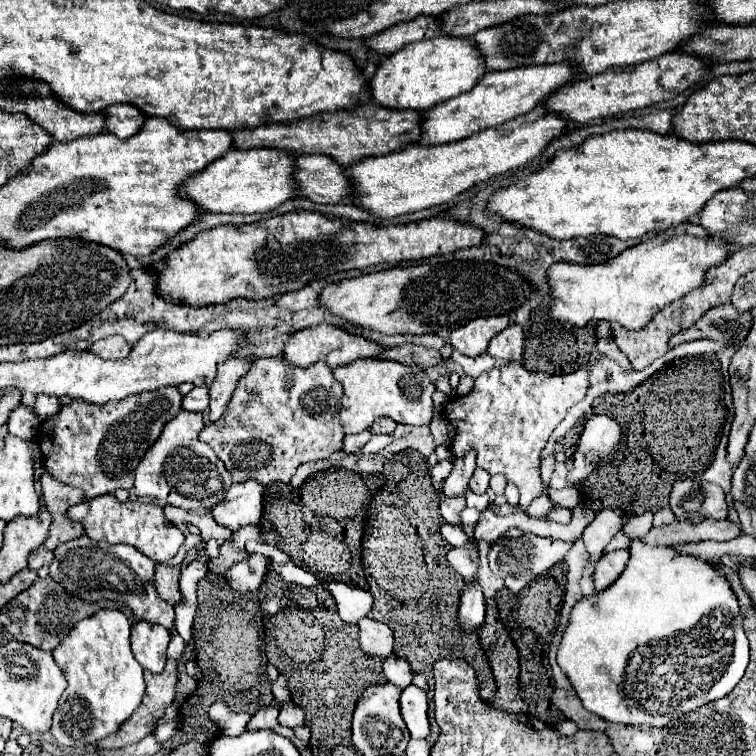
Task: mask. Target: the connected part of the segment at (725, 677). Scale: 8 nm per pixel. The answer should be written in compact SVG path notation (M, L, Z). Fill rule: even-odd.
M648 509L644 514L630 517L626 522L626 526L622 528L622 532L632 540L630 546L630 560L626 564L626 570L622 572L622 576L604 592L598 592L594 596L582 598L570 614L570 626L564 632L564 638L560 642L558 648L558 664L560 668L566 672L566 676L570 678L576 694L580 696L582 704L596 716L608 720L608 722L618 722L618 724L648 724L648 726L666 726L672 718L678 718L680 714L688 714L700 706L704 706L706 702L718 700L726 694L732 692L732 688L740 682L740 678L744 676L744 670L748 666L748 640L742 628L742 614L740 614L740 604L738 598L734 596L734 590L730 588L730 582L726 580L726 576L722 572L718 572L714 568L714 564L700 560L692 554L682 554L676 552L670 546L648 546L642 544L640 537L644 536L651 528L654 513Z

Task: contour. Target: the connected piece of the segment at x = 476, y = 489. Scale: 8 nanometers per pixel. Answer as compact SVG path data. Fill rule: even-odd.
M476 468L476 472L472 474L468 486L470 486L470 490L474 494L484 494L488 490L488 480L490 480L490 474L486 470L482 470L482 468Z

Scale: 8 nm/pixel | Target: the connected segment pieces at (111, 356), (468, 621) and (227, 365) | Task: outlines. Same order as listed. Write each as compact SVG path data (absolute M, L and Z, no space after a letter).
M110 336L104 340L98 340L90 352L98 354L104 360L118 360L118 358L126 358L128 352L132 350L132 346L122 338L122 336Z
M474 580L474 584L464 586L462 604L458 610L458 622L464 630L478 628L484 622L484 596L478 580Z
M228 358L218 366L218 376L214 384L210 386L210 420L216 422L224 410L226 404L230 402L230 396L240 380L250 370L250 360L248 358Z

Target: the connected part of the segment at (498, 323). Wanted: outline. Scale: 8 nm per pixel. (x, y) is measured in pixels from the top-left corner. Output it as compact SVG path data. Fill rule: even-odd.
M490 316L490 318L476 318L468 324L456 328L450 334L450 344L466 356L480 356L486 352L488 342L508 326L508 316Z

